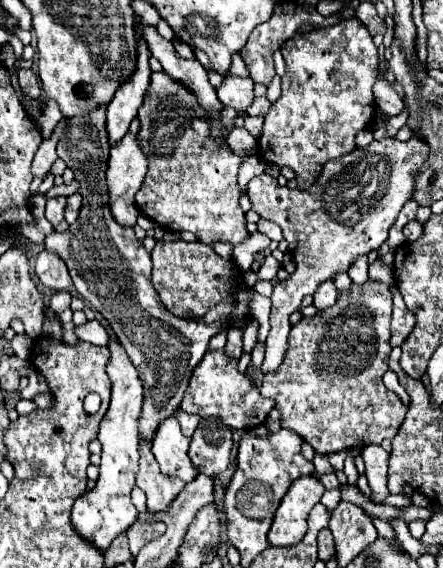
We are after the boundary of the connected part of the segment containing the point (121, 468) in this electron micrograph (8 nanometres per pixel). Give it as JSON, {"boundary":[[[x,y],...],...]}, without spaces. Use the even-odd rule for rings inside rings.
{"boundary":[[[118,340],[110,342],[110,352],[112,360],[108,362],[106,372],[112,382],[112,402],[104,420],[100,422],[98,432],[98,440],[102,444],[100,476],[96,480],[96,486],[80,496],[70,512],[72,526],[76,528],[78,536],[94,544],[94,548],[98,548],[100,552],[104,552],[112,544],[112,540],[118,534],[126,532],[138,518],[138,510],[130,500],[130,492],[134,488],[138,472],[138,418],[142,412],[142,382]]]}

